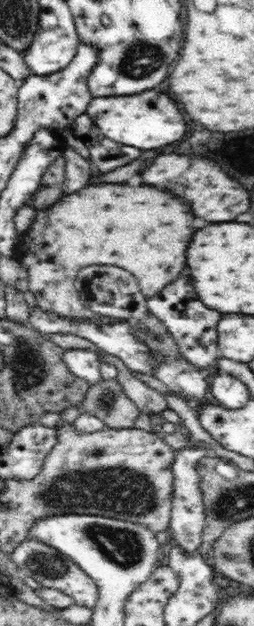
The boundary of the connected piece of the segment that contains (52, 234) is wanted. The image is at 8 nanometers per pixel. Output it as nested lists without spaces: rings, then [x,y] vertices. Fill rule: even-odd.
[[[105,184],[105,186],[87,186],[79,192],[65,194],[61,200],[51,206],[36,208],[34,206],[33,222],[21,231],[19,249],[17,252],[20,263],[27,271],[27,283],[29,290],[33,292],[37,308],[46,316],[54,316],[54,319],[65,319],[69,323],[93,323],[97,327],[109,324],[107,318],[100,318],[91,310],[88,310],[79,298],[74,282],[79,270],[86,266],[107,265],[116,266],[131,272],[143,295],[147,298],[155,296],[169,286],[173,280],[177,280],[179,272],[185,266],[185,248],[195,232],[193,216],[181,200],[159,192],[155,188],[139,186],[121,186],[121,184]]]

